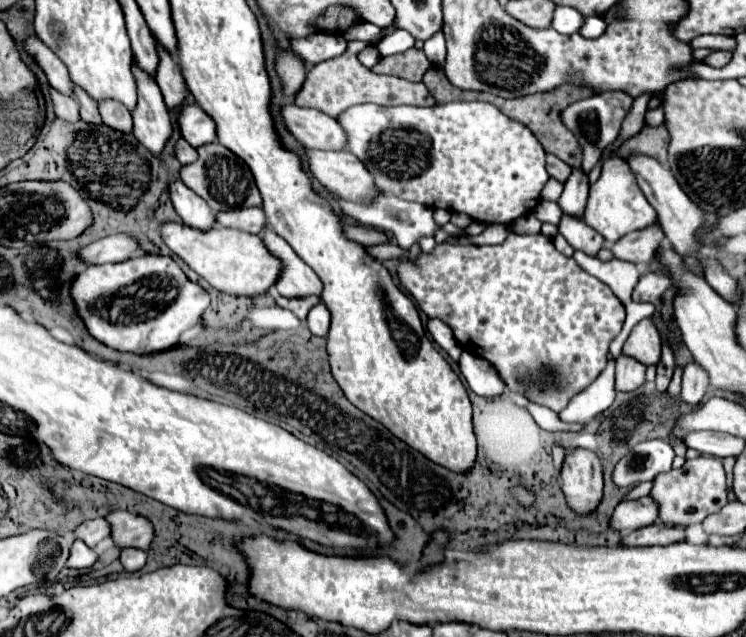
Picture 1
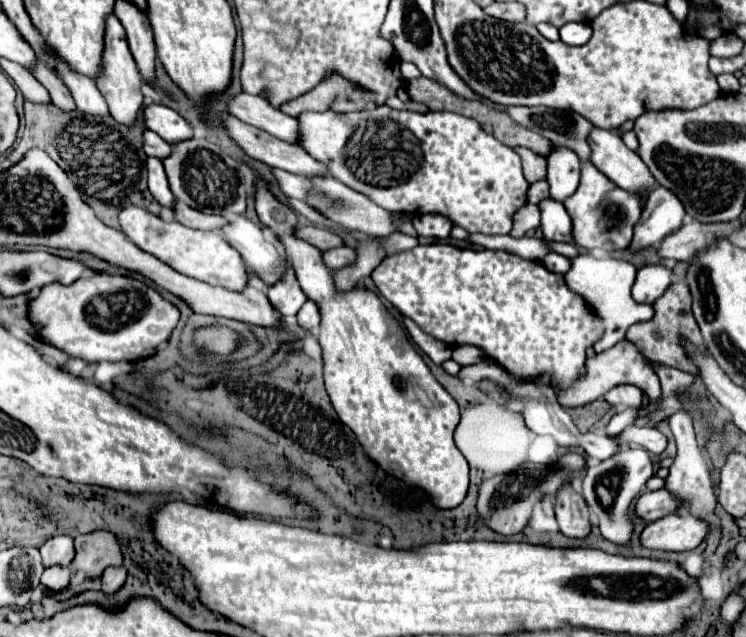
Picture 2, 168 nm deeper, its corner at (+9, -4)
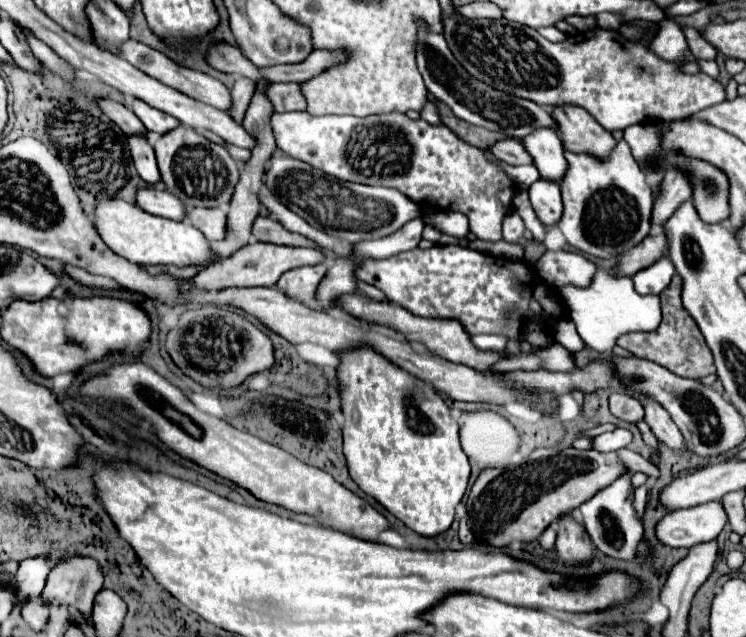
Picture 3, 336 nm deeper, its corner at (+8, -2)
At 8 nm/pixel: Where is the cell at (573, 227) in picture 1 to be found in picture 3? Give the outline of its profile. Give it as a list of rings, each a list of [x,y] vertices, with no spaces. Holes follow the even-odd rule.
[[[538,180],[530,186],[530,202],[544,226],[556,226],[562,218],[562,196],[556,182]]]

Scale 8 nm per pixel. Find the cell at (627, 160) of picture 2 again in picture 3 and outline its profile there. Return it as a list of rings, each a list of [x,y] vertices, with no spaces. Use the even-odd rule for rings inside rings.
[[[558,106],[552,110],[564,148],[574,154],[590,154],[608,160],[616,140],[592,116],[578,106]]]

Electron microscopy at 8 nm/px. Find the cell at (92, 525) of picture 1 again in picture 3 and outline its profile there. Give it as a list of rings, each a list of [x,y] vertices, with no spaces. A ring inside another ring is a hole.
[[[36,556],[20,562],[20,568],[14,576],[14,582],[18,584],[18,602],[26,602],[28,598],[38,598],[42,594],[42,588],[46,586],[50,564],[46,564],[46,556]]]

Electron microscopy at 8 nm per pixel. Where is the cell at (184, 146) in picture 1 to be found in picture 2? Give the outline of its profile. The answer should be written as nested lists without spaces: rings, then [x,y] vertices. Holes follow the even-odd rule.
[[[143,130],[143,150],[147,156],[155,156],[161,160],[171,154],[171,146],[151,130]]]

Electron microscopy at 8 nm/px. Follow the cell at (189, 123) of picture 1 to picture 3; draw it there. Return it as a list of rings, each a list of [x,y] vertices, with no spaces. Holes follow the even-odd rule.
[[[132,100],[132,110],[134,114],[144,122],[144,126],[148,128],[148,132],[156,132],[160,136],[168,134],[170,130],[174,130],[180,122],[174,118],[174,116],[168,116],[152,106],[148,106],[146,102],[142,100]]]

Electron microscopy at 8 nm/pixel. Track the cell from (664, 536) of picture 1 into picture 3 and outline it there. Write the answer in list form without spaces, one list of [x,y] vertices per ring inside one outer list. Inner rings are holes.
[[[720,502],[672,510],[656,524],[656,538],[670,548],[692,548],[694,544],[716,540],[726,520]]]

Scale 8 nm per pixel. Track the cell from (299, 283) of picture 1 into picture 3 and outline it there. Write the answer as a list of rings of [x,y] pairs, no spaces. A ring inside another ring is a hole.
[[[188,208],[186,224],[194,224],[210,242],[220,242],[228,234],[226,212],[220,208]]]

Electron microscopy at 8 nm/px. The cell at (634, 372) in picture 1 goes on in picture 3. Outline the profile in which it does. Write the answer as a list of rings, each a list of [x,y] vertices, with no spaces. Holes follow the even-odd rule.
[[[610,394],[610,412],[626,422],[638,422],[644,416],[642,404],[626,394]]]

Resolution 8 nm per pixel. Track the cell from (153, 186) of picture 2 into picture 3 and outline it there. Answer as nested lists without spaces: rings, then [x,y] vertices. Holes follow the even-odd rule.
[[[128,136],[128,144],[130,144],[130,152],[134,158],[136,170],[142,176],[142,180],[150,184],[160,182],[160,172],[158,172],[158,164],[156,164],[150,142],[144,136]]]

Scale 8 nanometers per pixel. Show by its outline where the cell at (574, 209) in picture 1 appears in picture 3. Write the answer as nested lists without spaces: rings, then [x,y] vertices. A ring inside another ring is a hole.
[[[550,128],[536,130],[530,136],[522,138],[522,144],[534,158],[534,166],[538,168],[544,180],[554,180],[554,182],[562,180],[568,168],[568,160],[564,156],[566,150],[562,138],[558,136],[556,130]]]

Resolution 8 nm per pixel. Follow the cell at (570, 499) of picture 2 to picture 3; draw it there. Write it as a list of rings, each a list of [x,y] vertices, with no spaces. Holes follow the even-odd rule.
[[[572,514],[560,516],[556,550],[566,564],[584,564],[594,554],[594,544],[586,534],[584,524],[580,524]]]

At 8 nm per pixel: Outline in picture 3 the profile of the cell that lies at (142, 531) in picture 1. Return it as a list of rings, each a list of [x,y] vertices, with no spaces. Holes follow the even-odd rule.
[[[66,556],[66,558],[62,558],[62,564],[56,564],[52,568],[46,588],[42,590],[42,600],[50,602],[50,604],[54,600],[58,600],[62,606],[74,606],[86,618],[90,618],[94,596],[102,588],[102,584],[104,584],[104,572],[102,572],[102,566],[98,560],[88,558],[88,556]]]

